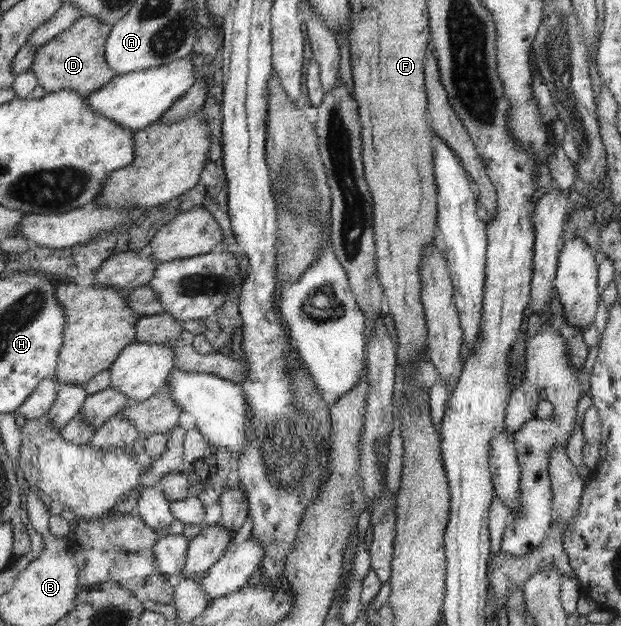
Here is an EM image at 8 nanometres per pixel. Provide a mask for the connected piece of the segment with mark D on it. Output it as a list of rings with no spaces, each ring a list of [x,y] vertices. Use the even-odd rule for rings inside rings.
[[[81,16],[59,36],[41,45],[29,68],[38,77],[39,85],[47,93],[69,89],[82,96],[101,90],[116,75],[105,57],[106,40],[111,27],[111,24],[99,20],[97,16]]]

